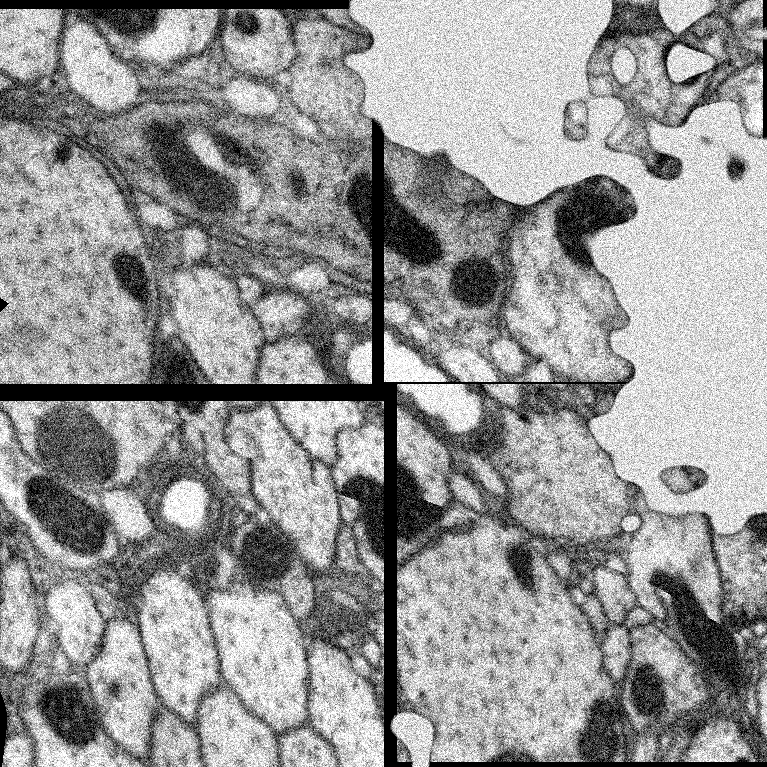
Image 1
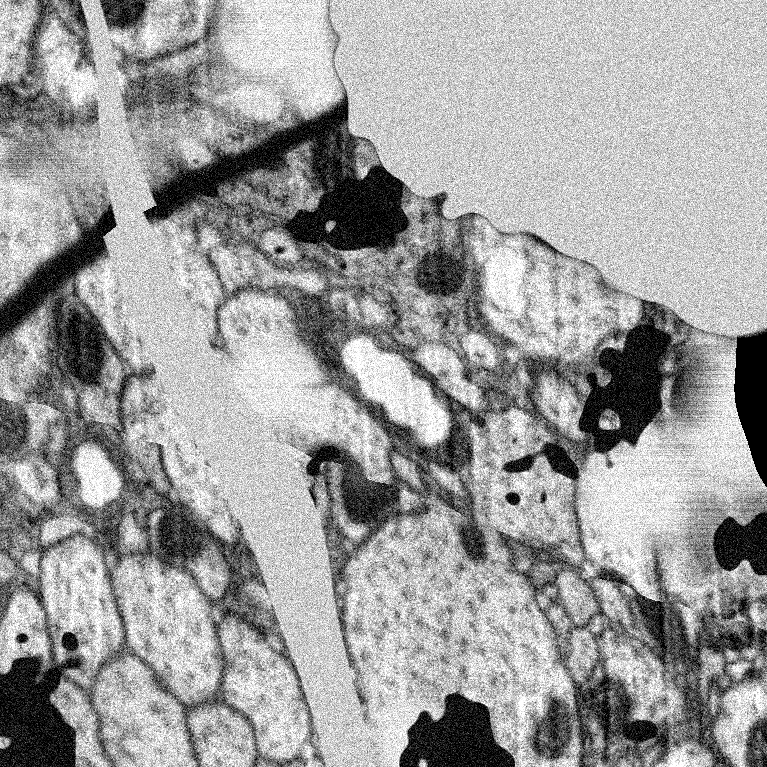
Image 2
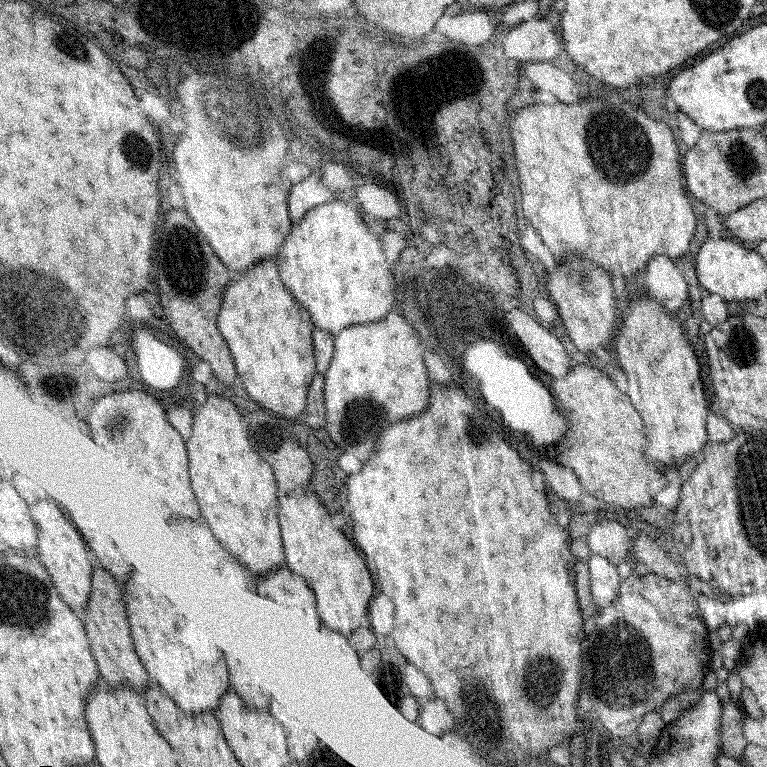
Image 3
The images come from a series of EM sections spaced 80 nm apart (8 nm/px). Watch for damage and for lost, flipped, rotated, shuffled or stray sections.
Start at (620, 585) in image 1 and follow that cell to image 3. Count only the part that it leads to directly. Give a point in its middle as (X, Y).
(610, 541)

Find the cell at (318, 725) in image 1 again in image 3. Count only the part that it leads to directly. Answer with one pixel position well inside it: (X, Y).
(317, 552)

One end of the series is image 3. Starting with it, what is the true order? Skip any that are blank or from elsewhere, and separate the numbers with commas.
3, 2, 1

